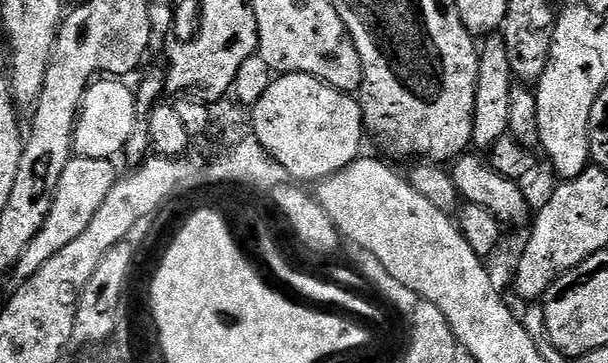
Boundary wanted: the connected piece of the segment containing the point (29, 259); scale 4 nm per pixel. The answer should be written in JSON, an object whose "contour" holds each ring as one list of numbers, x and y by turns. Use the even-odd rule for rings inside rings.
{"contour":[[73,156,69,164,65,164,65,172,61,172,61,180,53,196,53,208,49,208,49,216,45,216,45,224,41,224,41,232,37,232,33,240,29,240,19,261,17,274,20,274,20,279,33,276,47,260,52,259,61,248,68,247,88,227,116,182,115,164,109,158,78,156]]}

